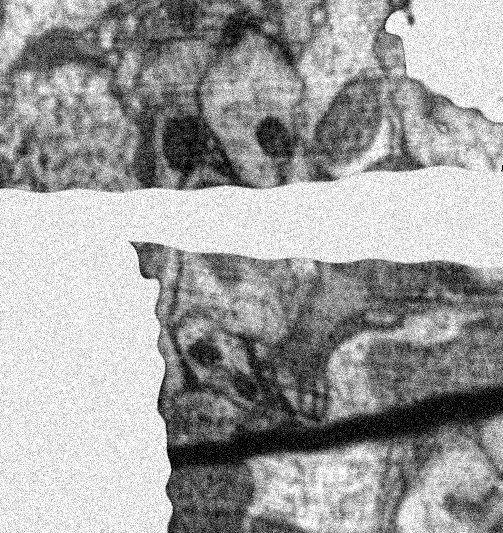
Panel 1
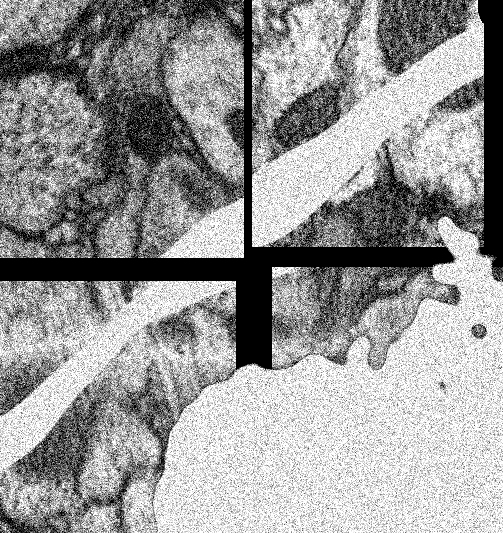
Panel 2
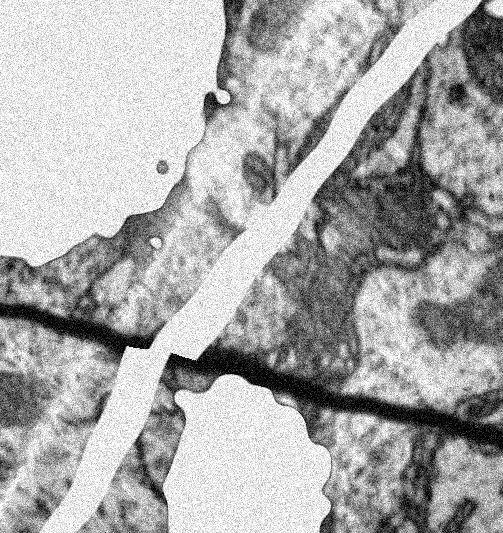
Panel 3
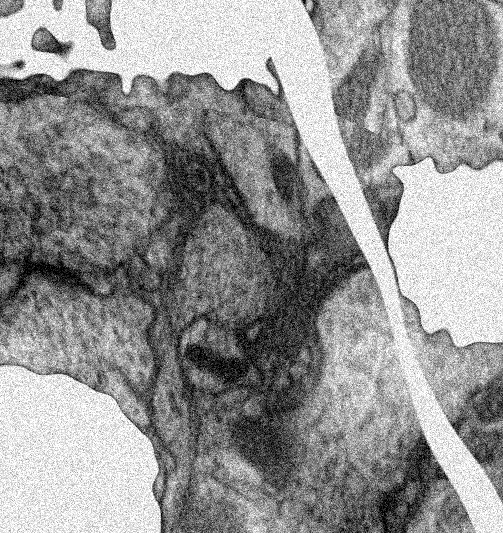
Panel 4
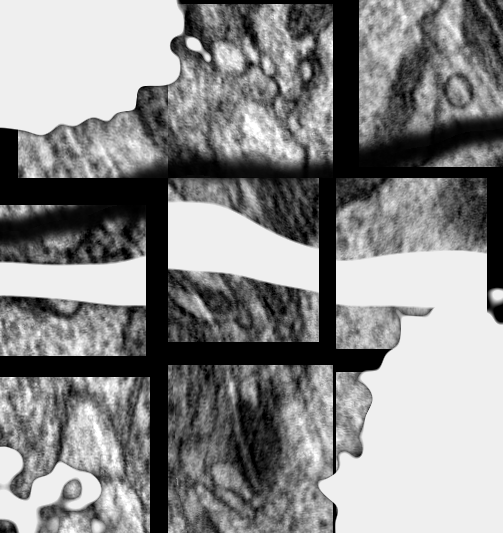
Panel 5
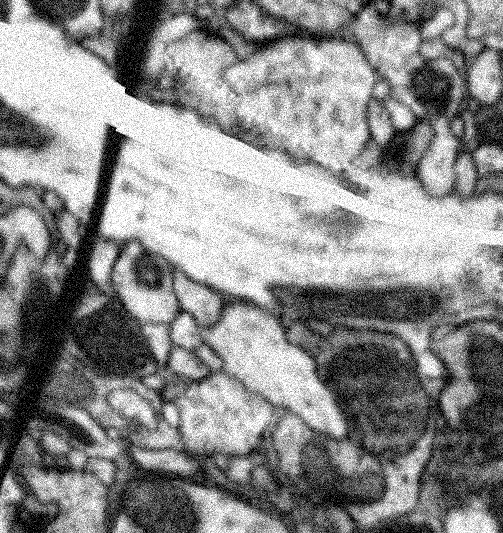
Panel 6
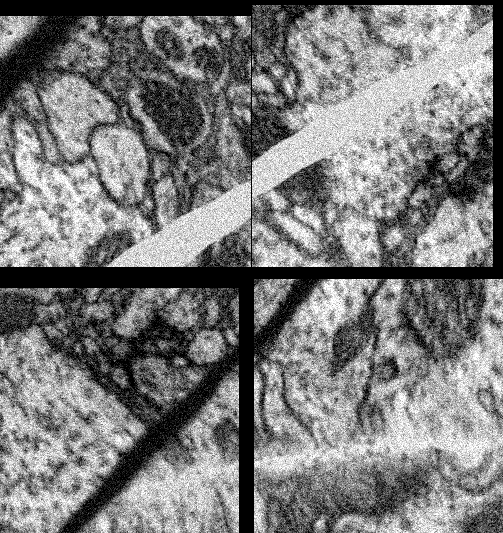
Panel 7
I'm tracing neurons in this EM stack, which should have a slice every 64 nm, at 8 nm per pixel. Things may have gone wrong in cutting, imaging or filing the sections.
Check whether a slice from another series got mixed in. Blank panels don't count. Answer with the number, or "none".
6

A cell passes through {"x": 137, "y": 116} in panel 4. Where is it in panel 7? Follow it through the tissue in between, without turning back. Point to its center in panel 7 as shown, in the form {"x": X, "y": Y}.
{"x": 122, "y": 379}

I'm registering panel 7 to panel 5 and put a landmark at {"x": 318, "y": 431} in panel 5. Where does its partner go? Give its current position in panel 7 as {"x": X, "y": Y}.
{"x": 344, "y": 156}

